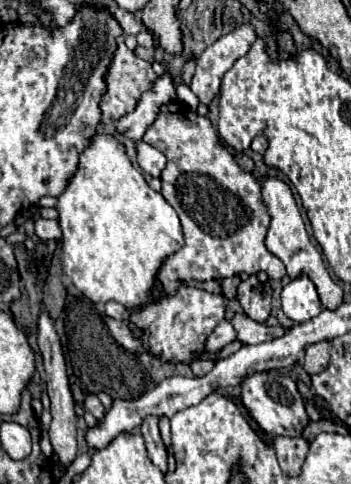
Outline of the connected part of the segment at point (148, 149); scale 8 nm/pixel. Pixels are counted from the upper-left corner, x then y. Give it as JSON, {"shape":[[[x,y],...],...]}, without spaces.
{"shape":[[[136,141],[136,161],[138,161],[140,169],[152,177],[160,177],[164,165],[166,165],[166,157],[156,147],[152,147],[144,141]]]}

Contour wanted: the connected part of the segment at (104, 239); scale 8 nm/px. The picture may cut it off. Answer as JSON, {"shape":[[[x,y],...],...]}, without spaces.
{"shape":[[[94,135],[90,147],[80,155],[78,171],[70,179],[66,191],[60,195],[60,205],[56,205],[62,229],[62,269],[72,279],[76,289],[84,293],[94,305],[102,307],[108,301],[124,305],[128,311],[144,307],[156,285],[156,273],[166,257],[180,251],[184,245],[182,225],[172,205],[154,191],[142,173],[132,167],[124,145],[118,143],[112,135]]]}

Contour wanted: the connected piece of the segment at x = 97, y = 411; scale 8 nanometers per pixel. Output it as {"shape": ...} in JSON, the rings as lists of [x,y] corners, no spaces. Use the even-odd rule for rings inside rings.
{"shape":[[[88,395],[86,397],[86,401],[84,401],[84,419],[86,419],[86,425],[88,427],[92,427],[92,425],[96,425],[96,421],[102,421],[104,419],[104,413],[106,413],[106,409],[104,409],[104,405],[100,403],[100,399],[96,397],[96,395]]]}

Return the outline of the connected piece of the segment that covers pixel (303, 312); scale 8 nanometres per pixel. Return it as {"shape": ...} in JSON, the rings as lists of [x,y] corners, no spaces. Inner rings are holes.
{"shape":[[[300,275],[284,285],[282,311],[294,323],[310,321],[312,317],[316,317],[322,311],[322,303],[318,299],[316,287],[306,275]]]}

